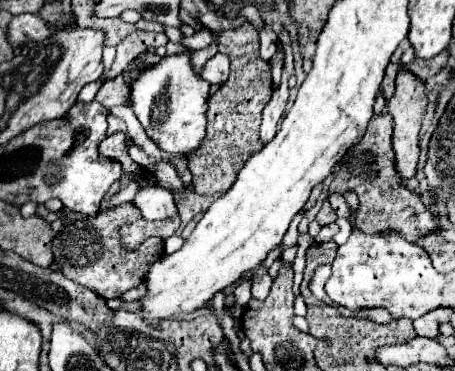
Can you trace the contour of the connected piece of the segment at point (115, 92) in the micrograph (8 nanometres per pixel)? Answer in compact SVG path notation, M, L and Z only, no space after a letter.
M138 67L134 71L128 71L128 73L120 73L116 75L116 79L108 79L102 83L100 91L96 93L96 101L100 101L102 105L106 107L114 107L114 105L128 105L128 81L130 79L136 79L140 73L142 73L144 67Z

